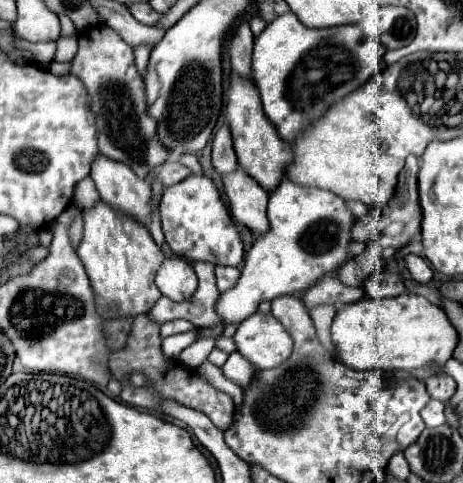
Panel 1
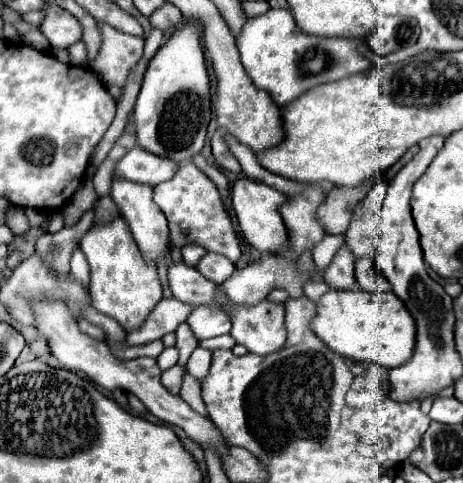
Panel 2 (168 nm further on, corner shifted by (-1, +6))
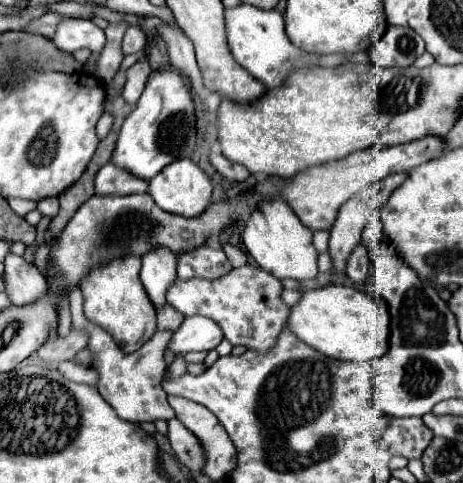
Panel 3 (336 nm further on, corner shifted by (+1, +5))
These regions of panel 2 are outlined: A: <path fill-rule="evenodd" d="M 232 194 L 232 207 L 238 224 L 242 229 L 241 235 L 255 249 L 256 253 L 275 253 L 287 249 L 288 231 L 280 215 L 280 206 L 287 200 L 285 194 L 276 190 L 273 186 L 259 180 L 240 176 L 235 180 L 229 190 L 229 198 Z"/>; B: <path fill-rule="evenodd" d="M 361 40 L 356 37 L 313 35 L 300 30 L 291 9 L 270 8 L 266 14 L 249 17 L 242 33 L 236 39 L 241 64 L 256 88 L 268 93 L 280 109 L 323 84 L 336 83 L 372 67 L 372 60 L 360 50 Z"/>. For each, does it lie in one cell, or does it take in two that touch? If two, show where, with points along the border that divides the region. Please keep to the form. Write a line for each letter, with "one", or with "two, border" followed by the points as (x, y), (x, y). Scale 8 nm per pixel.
A: one
B: one

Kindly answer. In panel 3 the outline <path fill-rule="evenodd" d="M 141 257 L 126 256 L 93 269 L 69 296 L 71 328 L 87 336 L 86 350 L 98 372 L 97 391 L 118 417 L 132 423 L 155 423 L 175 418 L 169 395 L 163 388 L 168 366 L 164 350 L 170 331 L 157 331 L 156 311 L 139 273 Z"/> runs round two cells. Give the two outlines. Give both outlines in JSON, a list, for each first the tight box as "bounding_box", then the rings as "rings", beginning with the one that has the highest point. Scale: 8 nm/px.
[{"bounding_box":[79,256,157,354],"rings":[[[126,256],[112,260],[102,268],[93,269],[79,286],[83,296],[84,317],[91,324],[107,331],[115,344],[127,354],[142,348],[142,345],[145,345],[157,331],[157,310],[154,309],[142,286],[140,271],[141,257]]]},{"bounding_box":[69,287,175,423],"rings":[[[79,287],[71,289],[69,296],[71,328],[83,332],[87,336],[86,350],[92,358],[93,368],[98,372],[97,391],[118,417],[132,423],[155,423],[164,420],[169,422],[175,418],[175,411],[169,403],[169,395],[163,388],[163,378],[166,377],[168,366],[164,359],[164,350],[170,331],[156,331],[152,338],[132,354],[122,352],[107,331],[91,324],[84,317],[83,296]]]}]

